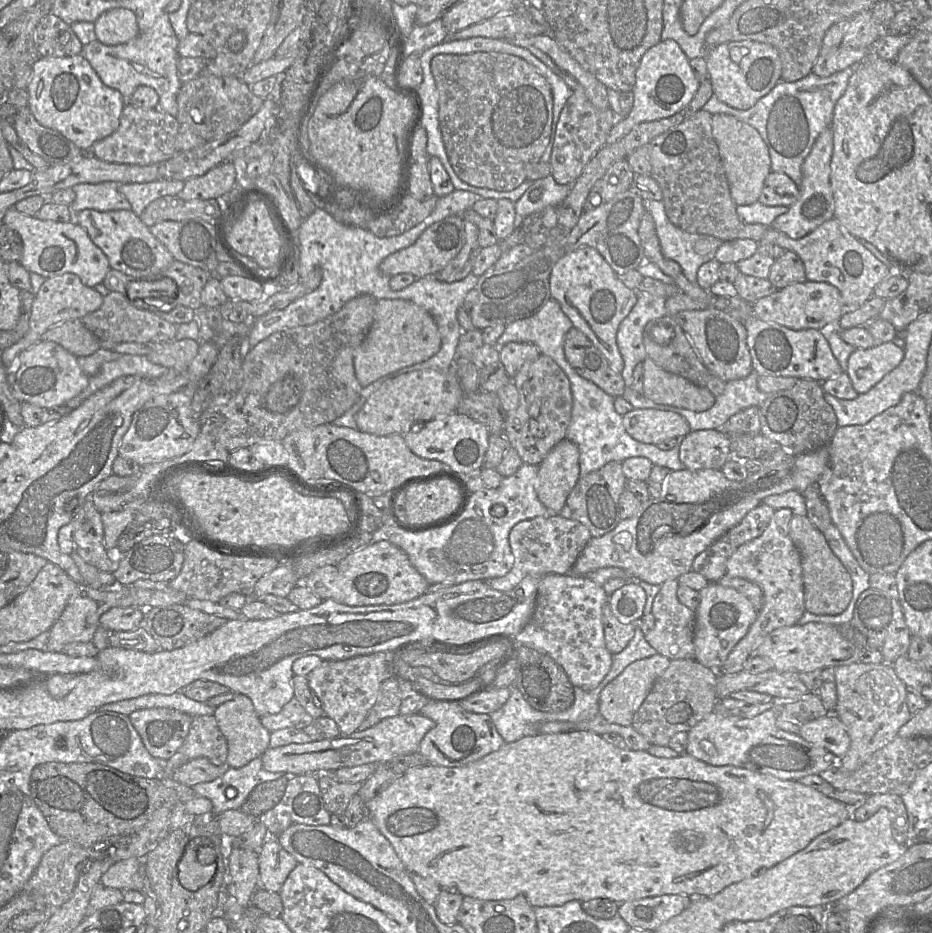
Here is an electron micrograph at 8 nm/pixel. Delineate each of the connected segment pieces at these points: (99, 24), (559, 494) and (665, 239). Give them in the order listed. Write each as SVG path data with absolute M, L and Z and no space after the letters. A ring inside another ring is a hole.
M128 9L104 12L94 22L96 40L107 46L124 44L138 34L136 15Z
M564 438L538 465L537 495L542 504L559 514L580 478L579 449Z
M645 201L655 224L662 254L666 259L675 261L682 269L683 275L691 283L697 283L698 269L705 263L715 259L715 246L705 238L709 235L686 232L668 219L662 201ZM700 241L710 244L708 254L699 256L695 253L695 245Z

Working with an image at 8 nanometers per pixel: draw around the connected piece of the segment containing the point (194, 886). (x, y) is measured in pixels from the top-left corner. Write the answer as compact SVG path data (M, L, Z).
M194 838L191 840L178 863L178 880L182 887L189 891L197 891L208 884L216 872L216 861L203 865L196 859L195 850L199 846L210 846L209 839Z

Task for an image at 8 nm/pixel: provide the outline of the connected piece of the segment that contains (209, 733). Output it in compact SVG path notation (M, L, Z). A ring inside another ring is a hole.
M213 715L192 717L188 735L182 746L164 761L162 777L171 778L182 765L195 758L207 758L215 766L227 761L228 744Z

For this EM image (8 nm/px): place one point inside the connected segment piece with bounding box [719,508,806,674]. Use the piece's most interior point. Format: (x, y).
(772, 561)

